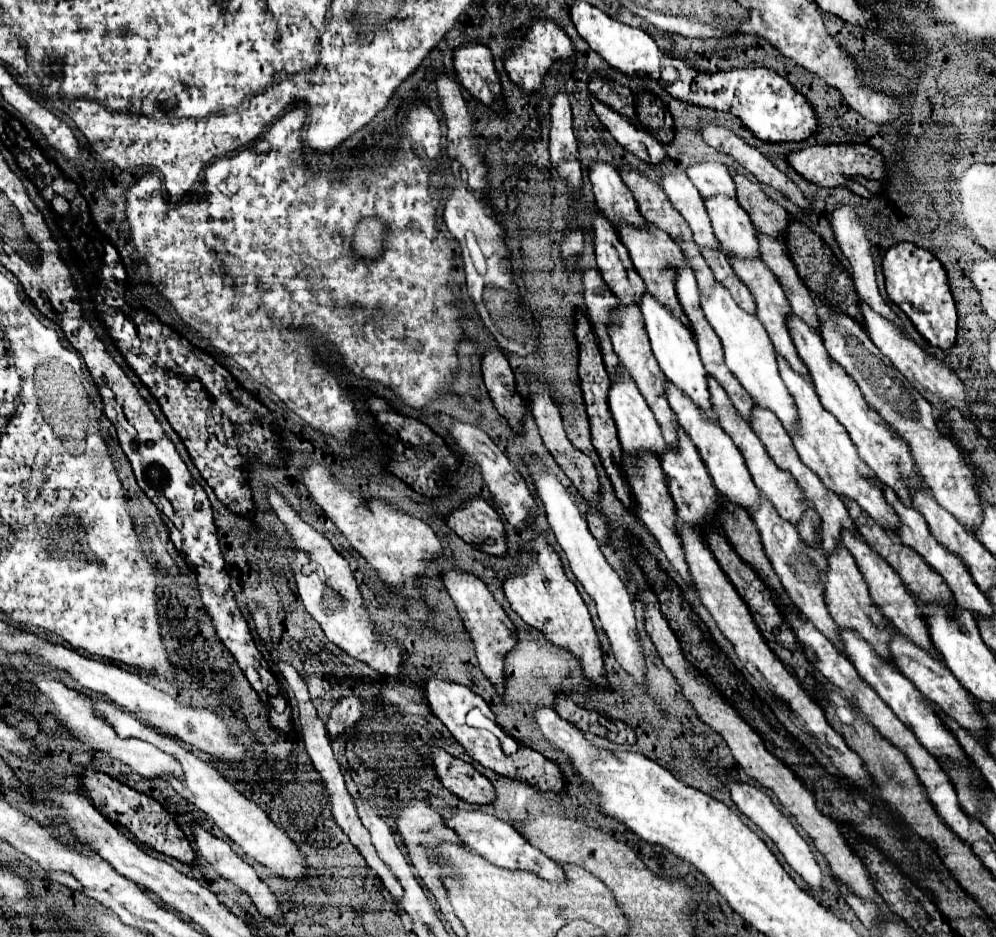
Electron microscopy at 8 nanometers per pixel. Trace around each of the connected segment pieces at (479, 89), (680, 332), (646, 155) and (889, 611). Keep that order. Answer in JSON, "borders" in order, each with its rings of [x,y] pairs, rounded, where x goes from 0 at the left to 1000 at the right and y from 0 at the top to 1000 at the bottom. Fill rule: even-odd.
{"borders":[[[[466,46],[456,52],[456,74],[460,89],[466,91],[480,108],[504,118],[500,110],[502,104],[502,84],[494,67],[494,57],[482,46]]],[[[651,311],[643,317],[643,332],[647,338],[647,349],[649,355],[653,360],[653,368],[655,368],[655,377],[663,390],[663,394],[667,396],[667,400],[671,402],[671,407],[675,407],[679,413],[683,413],[699,432],[703,432],[707,436],[707,441],[713,447],[719,447],[715,434],[713,434],[713,419],[709,413],[709,396],[707,390],[703,385],[701,372],[699,372],[699,364],[693,355],[693,351],[677,336],[673,334],[659,317],[655,317]]],[[[594,104],[594,114],[604,133],[616,144],[616,148],[629,157],[639,168],[651,172],[651,174],[663,174],[669,168],[669,161],[665,153],[655,146],[649,138],[639,136],[631,125],[614,118],[614,114],[602,110],[598,104]]],[[[847,565],[845,567],[845,582],[859,597],[859,603],[861,603],[863,612],[867,614],[867,620],[871,622],[873,637],[882,646],[886,656],[898,669],[904,669],[904,673],[912,673],[912,678],[916,678],[916,682],[920,682],[920,686],[924,686],[924,691],[932,691],[936,695],[936,686],[932,686],[932,673],[928,673],[928,661],[924,661],[924,648],[920,648],[920,639],[916,635],[912,635],[912,629],[908,626],[904,614],[900,614],[900,609],[896,605],[892,605],[892,601],[865,575],[865,571],[861,571],[861,567]]]]}

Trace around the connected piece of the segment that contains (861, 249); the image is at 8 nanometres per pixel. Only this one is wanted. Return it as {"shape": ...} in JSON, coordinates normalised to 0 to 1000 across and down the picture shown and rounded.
{"shape":[[[843,219],[835,229],[833,229],[833,240],[837,247],[837,253],[845,266],[845,270],[851,274],[853,283],[855,283],[855,296],[859,302],[859,311],[863,315],[865,321],[869,321],[880,334],[888,336],[890,340],[896,340],[902,349],[906,349],[904,340],[894,332],[894,328],[890,326],[890,321],[884,317],[882,306],[880,306],[880,293],[878,293],[878,279],[876,279],[876,270],[873,270],[873,255],[869,253],[869,242],[865,240],[859,223],[855,219]]]}

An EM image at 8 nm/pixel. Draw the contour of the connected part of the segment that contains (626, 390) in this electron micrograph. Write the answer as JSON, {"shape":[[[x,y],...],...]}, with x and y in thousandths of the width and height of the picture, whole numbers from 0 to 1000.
{"shape":[[[622,392],[622,396],[612,407],[610,434],[612,434],[612,441],[616,445],[624,479],[629,479],[629,481],[643,481],[643,477],[651,477],[657,486],[663,486],[669,479],[669,471],[663,464],[663,456],[661,456],[661,451],[659,451],[659,447],[657,447],[651,430],[643,422],[637,404],[624,392]]]}

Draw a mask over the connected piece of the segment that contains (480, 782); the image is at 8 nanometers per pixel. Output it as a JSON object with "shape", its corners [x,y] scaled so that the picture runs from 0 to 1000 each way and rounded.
{"shape":[[[432,795],[434,819],[442,831],[442,836],[452,842],[464,855],[474,859],[490,859],[494,857],[494,836],[482,827],[472,814],[454,808],[446,799]]]}

